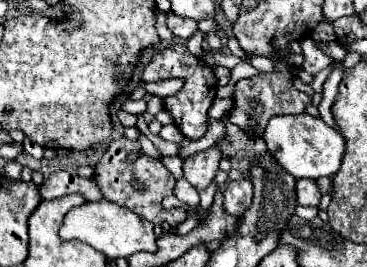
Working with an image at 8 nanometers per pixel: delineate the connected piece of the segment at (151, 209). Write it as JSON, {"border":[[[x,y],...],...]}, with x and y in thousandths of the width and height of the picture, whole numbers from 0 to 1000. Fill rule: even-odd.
{"border":[[[308,524],[297,539],[297,554],[286,562],[281,592],[264,614],[264,652],[259,652],[259,682],[270,682],[270,704],[281,719],[281,734],[324,772],[341,772],[351,787],[362,787],[368,801],[411,824],[417,839],[444,839],[460,831],[466,846],[493,839],[510,801],[499,779],[466,779],[450,787],[439,772],[439,749],[460,727],[471,727],[471,697],[477,697],[477,659],[439,614],[439,599],[395,584],[384,569],[384,554],[373,547],[373,532],[341,532],[330,539],[324,524]]]}

